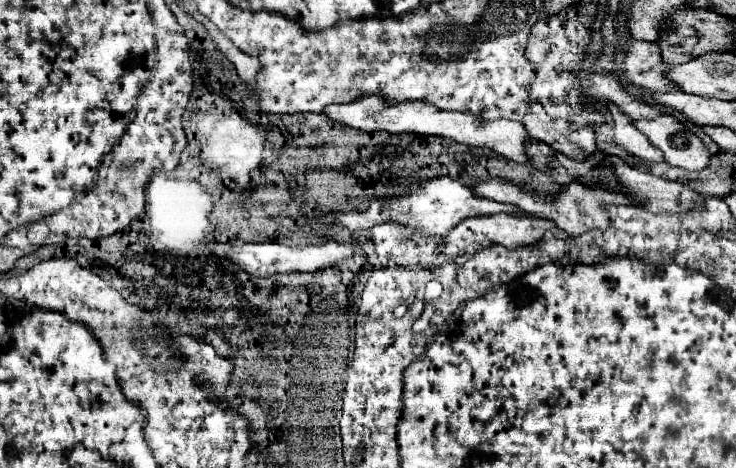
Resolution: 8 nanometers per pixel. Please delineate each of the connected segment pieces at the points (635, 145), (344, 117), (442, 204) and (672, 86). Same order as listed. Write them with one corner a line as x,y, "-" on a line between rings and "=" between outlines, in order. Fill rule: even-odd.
611,106
611,110
613,110
613,122
615,122
615,142
633,156
639,156
639,158
651,160
651,162
663,162
663,152
657,150
647,140
647,136
637,132
631,118
621,114
617,106
=
367,94
367,96
359,96
349,104
331,104
323,110
323,114
339,124
357,128
357,130
365,130
365,132
373,132
373,130
385,130
391,134
401,134
401,132
415,132
415,134
425,134
425,136
445,136
451,138
459,144
467,144
467,146
487,146
499,154
503,154
509,160
527,164
527,154
525,154
525,138
527,138
527,130
521,122
513,122
513,120
481,120
479,116
473,114
463,114
463,112
449,112
449,110
437,110
433,104
421,102
421,100
407,100
395,106
387,106
385,98
379,94
=
443,176
443,178
423,182
421,186
411,186
407,196
395,198
391,202
373,200
369,210
365,210
365,212
359,212
359,210
331,212
331,214
321,218
319,228
327,230
335,224
341,224
343,228
355,232
355,230
363,230
363,228
373,228
373,226
383,224
383,222
399,222
399,224
405,224
405,226
421,232
423,236
443,236
445,238
465,218
491,216
491,214
499,214
499,212
507,212
507,214
513,214
513,216
523,214
523,210
517,208
517,206
509,206
509,204
501,204
501,202
495,202
495,200
489,200
489,198
481,198
475,192
471,192
471,188
459,184
457,180
=
629,40
629,52
625,58
625,80
649,92
681,92
681,88
665,76
671,66
663,62
657,42

